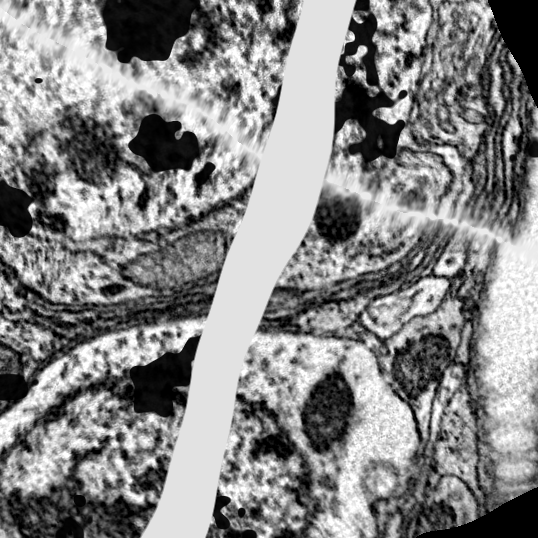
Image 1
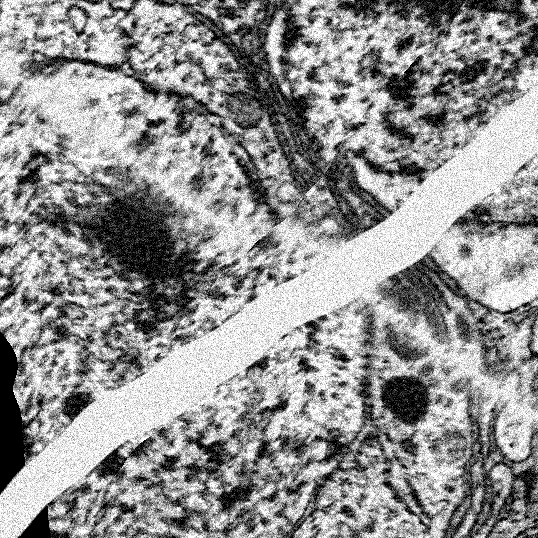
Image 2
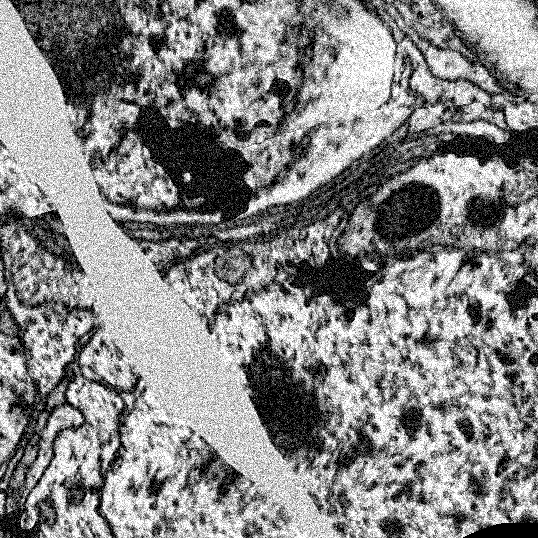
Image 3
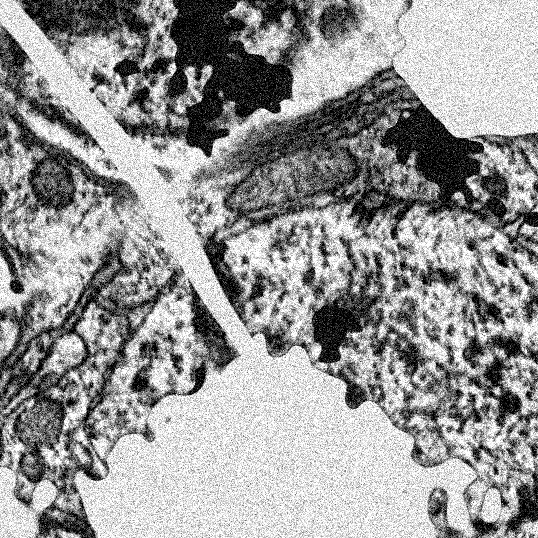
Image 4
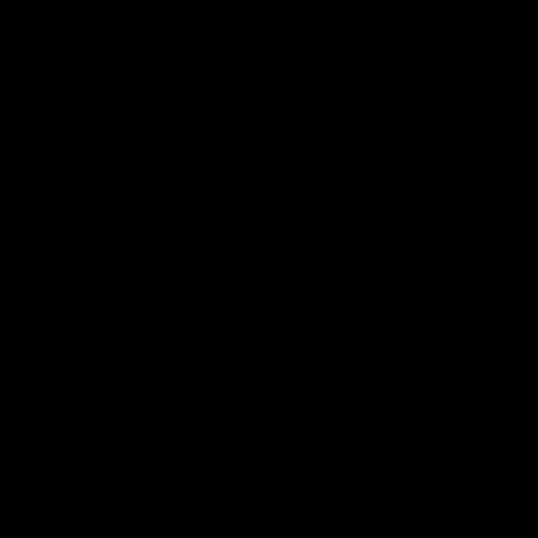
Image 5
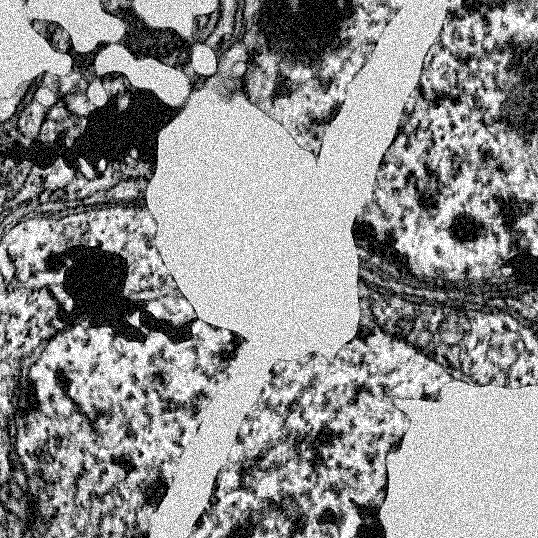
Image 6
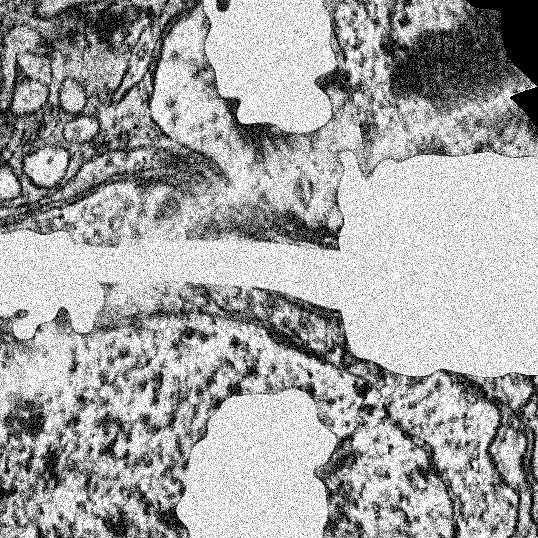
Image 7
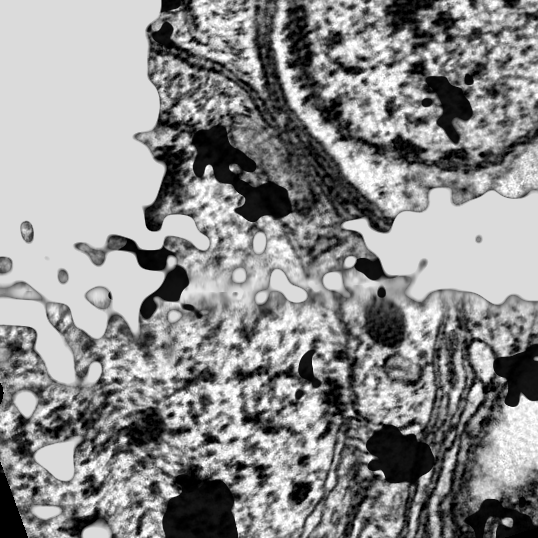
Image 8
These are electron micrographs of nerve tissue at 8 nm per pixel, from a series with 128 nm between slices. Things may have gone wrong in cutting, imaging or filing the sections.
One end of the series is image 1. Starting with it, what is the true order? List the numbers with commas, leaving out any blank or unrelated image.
1, 4, 8, 3, 2, 7, 6

